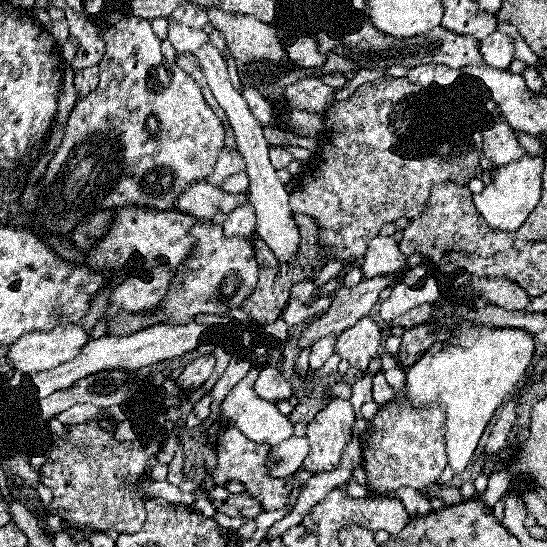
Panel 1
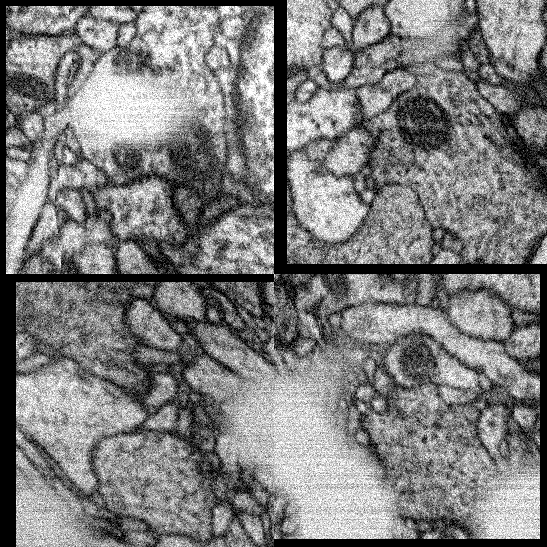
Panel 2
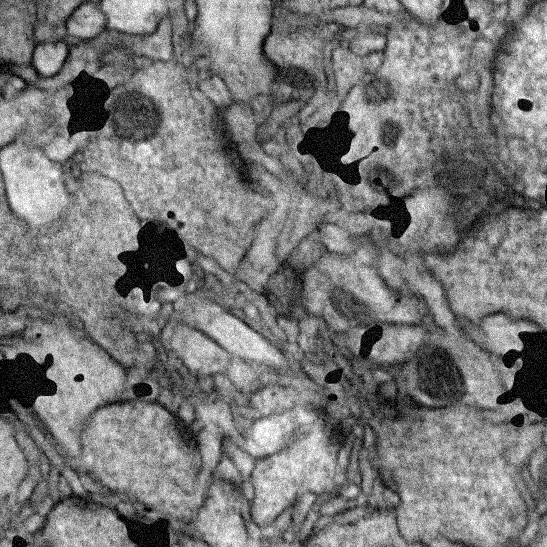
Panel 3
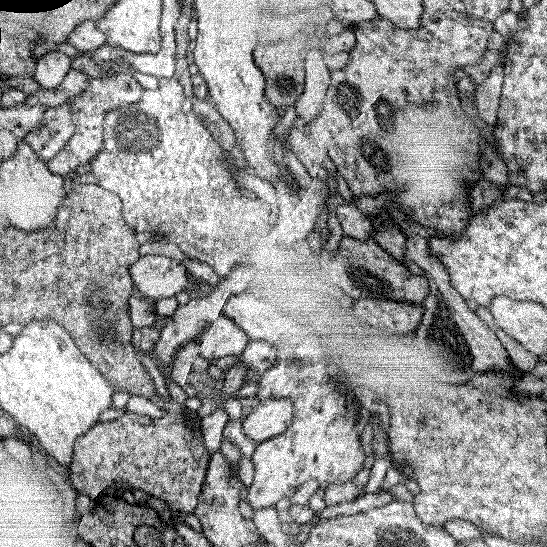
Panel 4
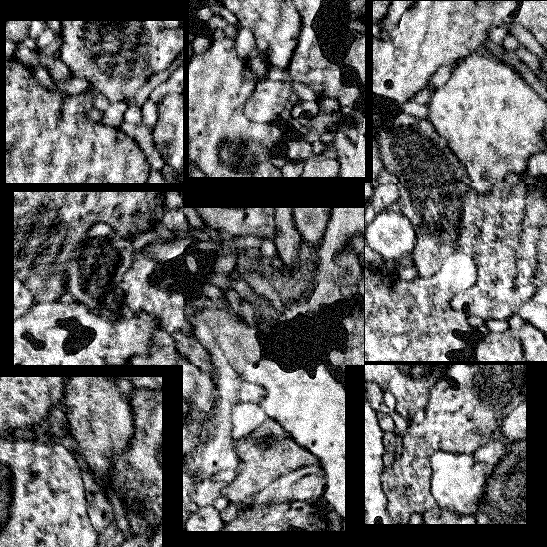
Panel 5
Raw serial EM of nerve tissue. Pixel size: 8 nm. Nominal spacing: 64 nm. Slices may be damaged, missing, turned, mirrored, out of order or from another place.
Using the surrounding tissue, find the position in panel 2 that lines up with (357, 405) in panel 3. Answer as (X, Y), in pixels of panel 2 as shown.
(341, 383)

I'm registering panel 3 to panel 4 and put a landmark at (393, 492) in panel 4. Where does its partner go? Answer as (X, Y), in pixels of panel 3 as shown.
(379, 505)

